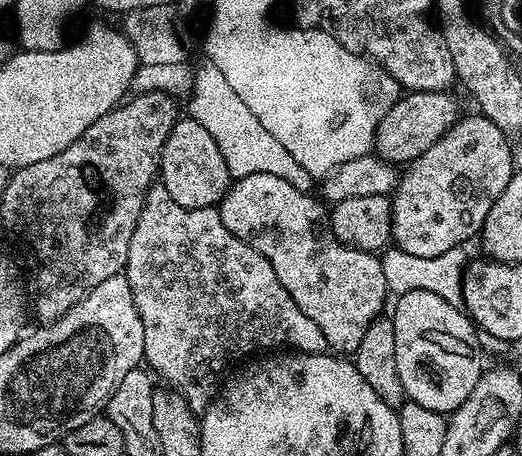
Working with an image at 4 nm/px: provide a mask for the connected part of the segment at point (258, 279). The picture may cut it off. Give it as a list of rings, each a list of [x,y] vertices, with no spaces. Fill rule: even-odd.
[[[161,184],[151,186],[146,194],[144,208],[140,212],[140,220],[136,220],[136,232],[132,232],[132,244],[128,244],[128,260],[126,261],[124,276],[132,288],[134,303],[140,312],[140,320],[144,324],[145,365],[159,379],[162,377],[166,381],[163,383],[176,388],[177,393],[186,399],[191,410],[195,412],[205,410],[213,402],[216,387],[219,385],[217,374],[233,358],[238,358],[241,354],[250,354],[253,350],[263,349],[262,351],[265,351],[267,348],[289,348],[291,351],[304,354],[321,354],[327,349],[324,332],[320,332],[320,328],[316,328],[316,323],[308,316],[304,316],[304,312],[300,312],[300,308],[296,308],[296,300],[292,300],[292,296],[288,296],[284,284],[280,284],[280,280],[276,280],[276,272],[272,272],[272,264],[268,264],[264,255],[256,252],[248,244],[244,244],[244,240],[232,236],[232,232],[228,232],[228,228],[224,228],[224,220],[218,215],[215,207],[209,206],[195,210],[184,208],[180,204],[176,204],[176,200],[172,200],[172,196],[168,196],[168,188],[164,188]]]

